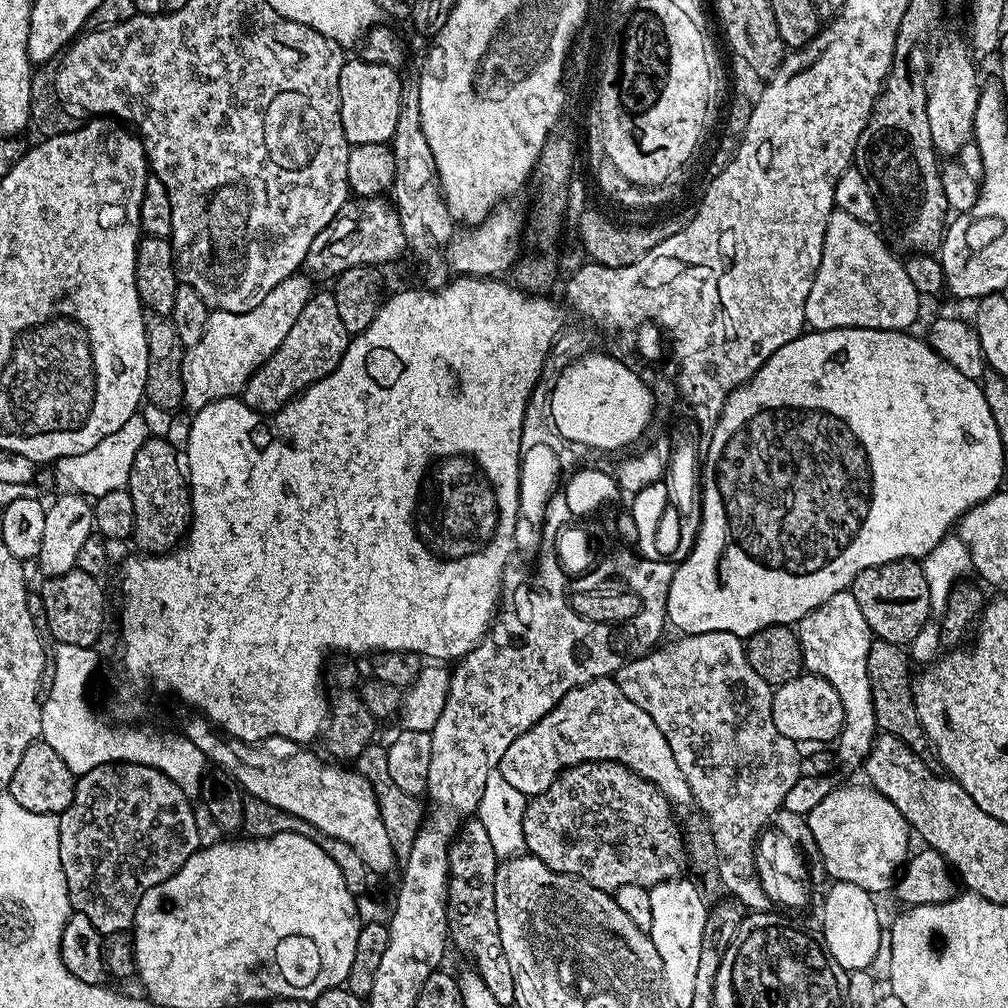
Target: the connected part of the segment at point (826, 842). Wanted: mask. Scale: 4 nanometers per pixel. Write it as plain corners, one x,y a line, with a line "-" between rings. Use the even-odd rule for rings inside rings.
867,783
848,784
845,788
833,787
832,792
826,794
826,798
822,798
822,802
818,802
818,806
808,812
806,819
810,834
820,851
823,871
828,871
833,881
854,882
854,886
862,886
862,890
879,894
891,886
896,871
903,866
908,856
908,819
902,810
898,810
898,806
894,806
894,802
890,802

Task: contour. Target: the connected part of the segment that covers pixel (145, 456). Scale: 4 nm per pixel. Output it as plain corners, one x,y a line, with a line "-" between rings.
149,435
134,457
127,485
130,498
134,498
134,530
131,539
141,553
163,554
171,552
183,541
192,518
190,484
186,479
178,449
163,435

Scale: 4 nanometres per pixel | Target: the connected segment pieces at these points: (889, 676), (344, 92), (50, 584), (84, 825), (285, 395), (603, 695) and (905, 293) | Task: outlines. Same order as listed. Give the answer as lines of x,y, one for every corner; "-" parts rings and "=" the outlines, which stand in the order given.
873,639
868,655
868,677
872,687
872,701
877,729
883,735
893,736
903,742
912,753
929,766
937,763
936,753
928,740
926,730
918,718
914,695
914,676
908,673
909,653
899,644
=
359,58
345,59
340,75
340,113
342,114
342,130
346,134
349,145
388,144
391,141
394,126
398,126
398,110
402,98
401,79
401,73
390,66
382,66
378,62
366,62
=
78,567
61,576
49,576
40,588
44,603
44,620
56,644
96,648
104,632
104,588
97,577
86,574
=
119,763
102,764
98,768
87,769
77,779
74,798
70,802
70,806
66,806
66,810
59,813
58,816
60,821
62,870
66,874
66,890
72,903
73,912
86,914
86,918
90,918
90,922
94,922
94,926
101,934
129,931
136,923
136,911
138,910
138,902
142,898
142,894
146,894
146,890
150,890
156,884
161,884
166,878
173,876
186,862
186,858
193,856
197,848
200,847
194,809
195,807
189,796
165,772
161,772
159,768
151,768
141,764
=
317,291
306,302
298,322
290,326
282,346
266,358
266,362
246,382
242,399
246,406
261,414
279,412
293,398
306,391
314,382
326,378
342,362
348,349
350,334
342,326
342,317
338,314
338,302
334,302
331,291
=
612,678
570,689
526,734
510,742
498,771
514,790
531,798
542,794
564,769
588,760
616,760
646,778
673,805
693,803
690,786
670,754
670,742
654,726
654,718
642,706
634,706
=
832,211
830,222
826,226
822,258
814,274
814,286
810,286
810,294
806,298
804,323
809,329
825,332
835,328
877,328
898,332
913,327
911,324
920,316
922,297
906,274
904,260
896,257
884,245
885,237
880,237
876,231
873,225
858,222
858,218
850,218
850,214

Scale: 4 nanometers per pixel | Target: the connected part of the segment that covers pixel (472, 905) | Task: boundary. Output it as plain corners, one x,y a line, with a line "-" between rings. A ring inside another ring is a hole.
479,818
465,820
448,849
448,930
455,947
456,944
460,948
467,944
476,947
475,971
486,982
490,994
494,994
502,1006
508,1006
514,1001
514,982
500,945
496,921
494,882
497,867
498,853
494,850
494,842
490,842
490,834
486,834
486,826
482,826

